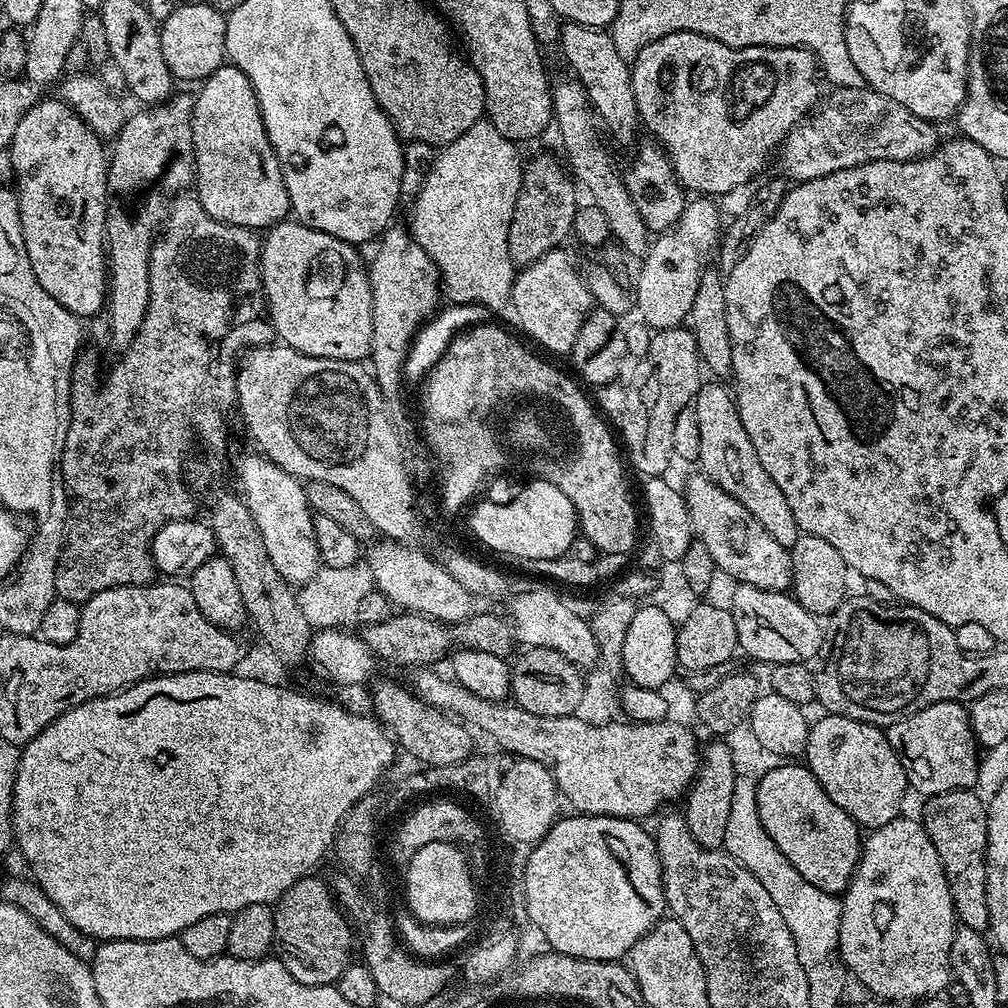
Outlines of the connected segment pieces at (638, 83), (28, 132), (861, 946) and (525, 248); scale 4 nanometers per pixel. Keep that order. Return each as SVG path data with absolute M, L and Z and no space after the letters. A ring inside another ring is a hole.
M667 32L662 38L658 38L654 42L650 42L646 46L642 46L642 50L636 55L636 59L631 61L630 64L632 70L632 89L634 90L634 102L636 103L636 109L640 115L639 123L644 124L653 132L655 143L659 144L664 149L666 155L668 155L668 161L672 163L672 168L676 172L676 179L679 180L681 188L687 190L692 194L703 194L708 198L717 198L716 196L724 196L727 192L732 192L735 188L740 188L743 184L748 184L760 171L764 168L764 163L768 160L768 155L775 153L779 149L780 145L784 143L784 139L790 134L790 130L794 125L799 124L805 116L809 115L817 107L818 101L821 99L822 91L820 92L820 80L822 84L822 76L818 71L818 58L808 48L763 48L762 46L750 46L749 48L731 48L726 46L722 42L718 42L714 38L709 36L703 36L697 32Z
M41 98L32 105L30 110L26 110L22 122L18 122L18 130L14 130L14 138L10 145L14 170L16 171L14 188L18 193L18 203L20 205L20 229L26 246L26 254L30 258L30 266L34 270L34 278L38 278L38 286L42 286L42 290L46 290L46 294L50 294L50 298L54 298L54 302L58 302L66 310L70 310L70 314L74 314L78 318L92 316L99 308L101 311L106 304L106 237L104 223L108 217L109 157L106 155L106 144L105 148L104 144L105 141L96 136L94 130L88 128L88 123L64 100Z
M897 818L886 826L871 829L860 849L860 861L856 873L842 893L842 922L840 923L840 959L856 980L873 997L923 1002L939 996L950 984L948 954L953 933L958 928L956 911L950 898L950 886L934 850L934 842L926 834L919 819Z
M536 156L529 164L527 161L523 165L522 182L518 198L514 202L514 214L510 218L512 235L508 238L508 253L513 265L538 262L538 258L561 247L565 243L563 240L573 235L572 224L578 209L577 185L566 171L565 165L561 161L560 164L552 156ZM532 220L536 221L532 224ZM531 228L533 232L528 232Z

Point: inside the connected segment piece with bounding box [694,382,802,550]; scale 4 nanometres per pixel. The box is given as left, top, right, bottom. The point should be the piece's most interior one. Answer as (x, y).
(728, 458)

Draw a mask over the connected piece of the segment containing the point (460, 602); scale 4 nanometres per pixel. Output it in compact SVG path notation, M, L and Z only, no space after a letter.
M387 538L375 541L367 547L364 558L372 569L375 589L383 593L399 609L415 612L417 615L431 616L441 623L467 620L474 612L472 593L463 588L426 552L414 549L415 547Z

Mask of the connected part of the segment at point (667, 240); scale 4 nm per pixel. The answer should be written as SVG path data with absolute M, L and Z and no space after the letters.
M692 198L685 203L680 220L667 232L659 233L643 253L644 265L636 276L634 308L649 324L649 329L678 328L687 321L690 306L694 306L694 294L700 285L700 252L717 247L722 236L720 212L708 198Z

